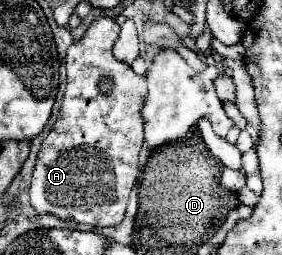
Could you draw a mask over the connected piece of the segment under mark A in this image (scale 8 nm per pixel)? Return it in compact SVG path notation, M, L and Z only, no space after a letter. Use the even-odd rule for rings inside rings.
M98 16L90 24L86 36L74 42L66 52L68 82L64 102L60 108L60 118L54 122L52 130L42 140L32 174L30 198L32 206L38 212L48 212L62 220L86 222L92 226L116 226L124 218L128 194L136 182L138 154L144 142L144 120L140 110L146 100L146 78L136 76L128 64L112 56L118 32L120 26L112 18ZM104 76L112 78L112 90L108 94L100 90L100 80Z

